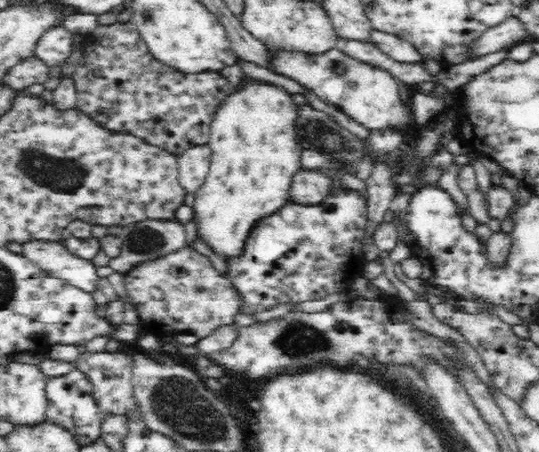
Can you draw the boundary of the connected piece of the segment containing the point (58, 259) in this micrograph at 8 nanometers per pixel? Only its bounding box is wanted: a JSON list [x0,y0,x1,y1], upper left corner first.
[22,240,99,293]

